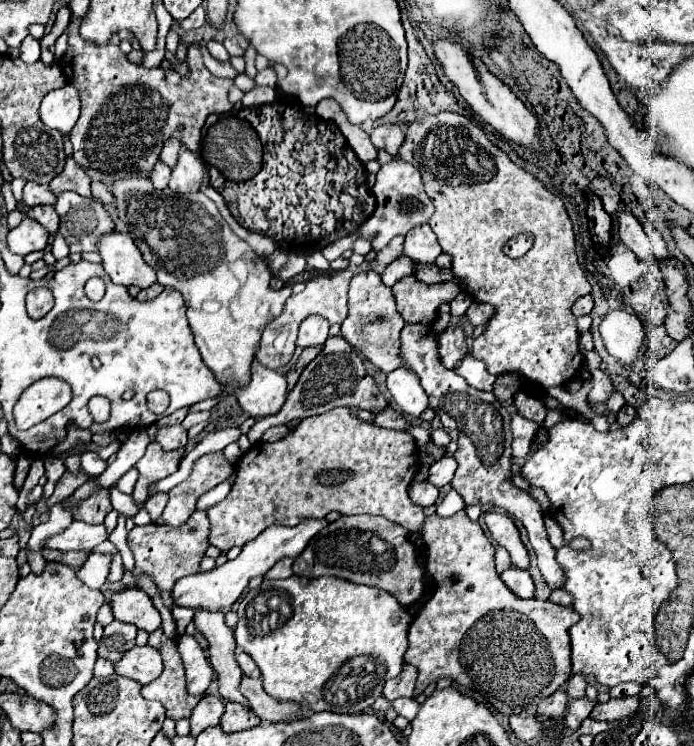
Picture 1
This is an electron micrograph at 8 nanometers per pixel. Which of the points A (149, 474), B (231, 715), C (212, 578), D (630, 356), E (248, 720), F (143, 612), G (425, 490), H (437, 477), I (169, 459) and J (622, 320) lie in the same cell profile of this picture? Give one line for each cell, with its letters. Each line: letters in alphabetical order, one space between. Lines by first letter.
A I
B E
C
D J
F
G
H

